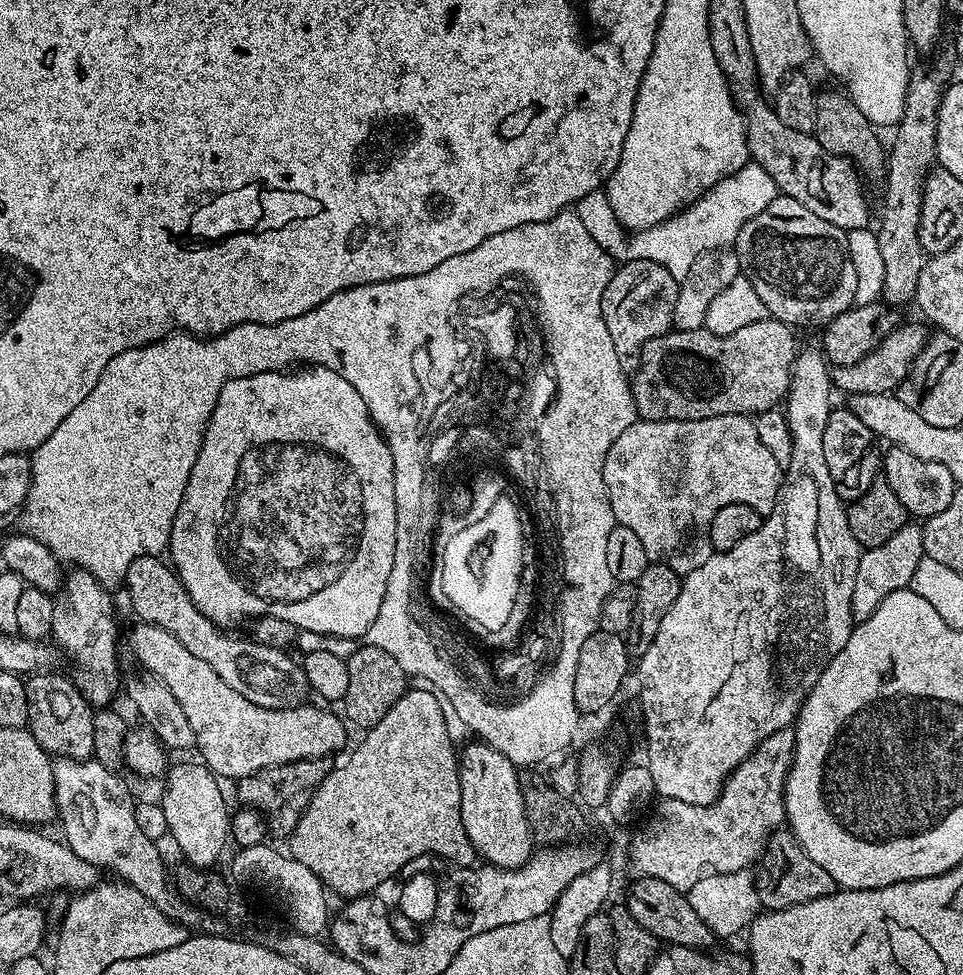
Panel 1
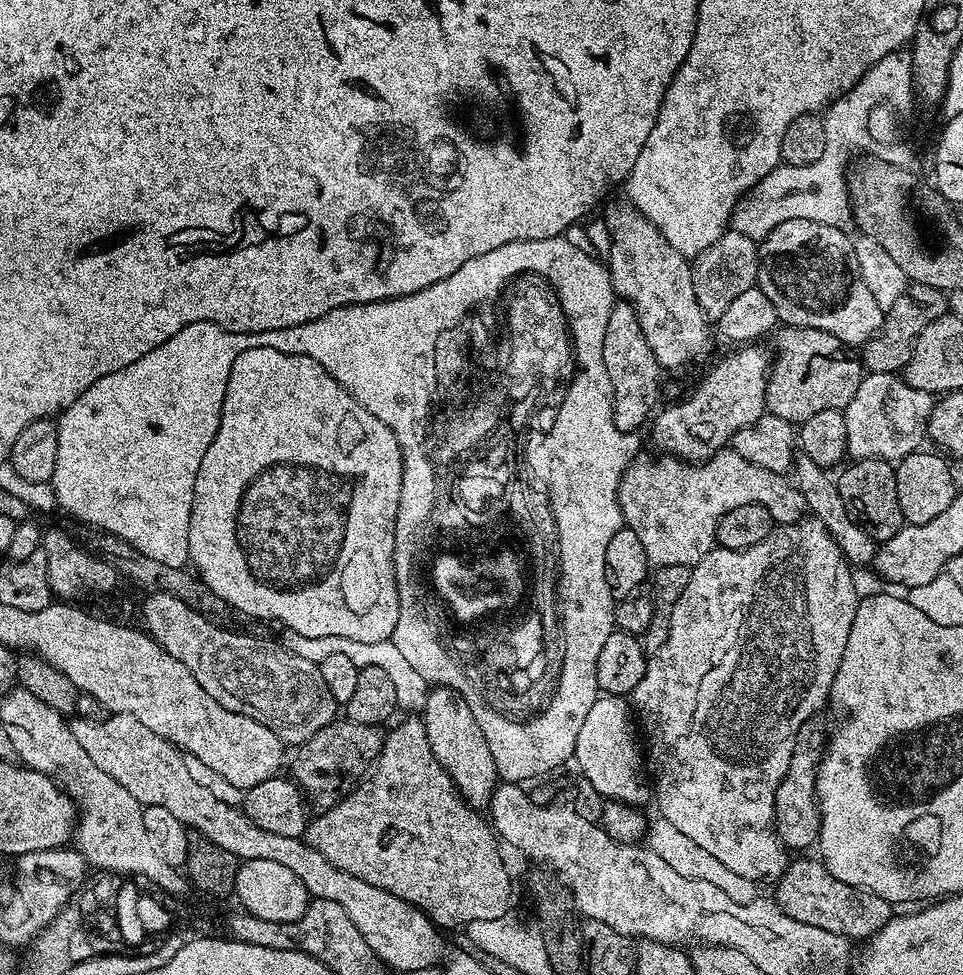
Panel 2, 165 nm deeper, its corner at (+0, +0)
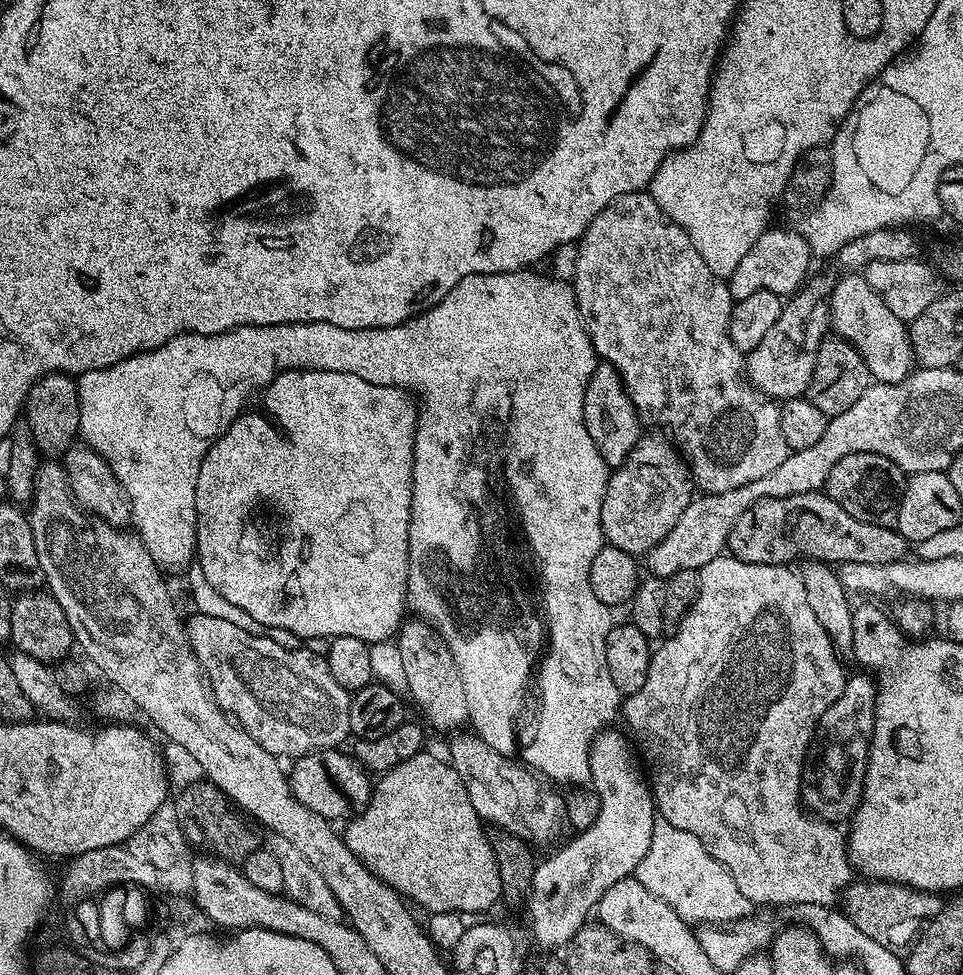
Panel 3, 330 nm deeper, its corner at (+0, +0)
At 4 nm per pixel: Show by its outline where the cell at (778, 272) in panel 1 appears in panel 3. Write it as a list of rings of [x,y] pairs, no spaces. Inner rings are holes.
[[[848,274],[845,280],[831,285],[828,298],[830,328],[841,340],[855,346],[868,367],[868,375],[881,384],[897,384],[914,371],[912,343],[905,321],[890,311],[890,306],[878,298],[870,282],[862,274]]]

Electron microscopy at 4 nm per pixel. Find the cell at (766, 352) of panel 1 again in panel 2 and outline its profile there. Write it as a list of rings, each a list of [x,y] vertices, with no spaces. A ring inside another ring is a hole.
[[[780,326],[775,329],[776,356],[774,352],[774,363],[768,373],[768,385],[766,386],[766,398],[764,399],[767,411],[773,416],[782,418],[793,426],[799,426],[818,414],[821,410],[844,409],[858,394],[858,386],[864,379],[866,372],[858,359],[857,353],[850,350],[849,345],[843,344],[834,334],[817,328],[794,328],[791,326]]]

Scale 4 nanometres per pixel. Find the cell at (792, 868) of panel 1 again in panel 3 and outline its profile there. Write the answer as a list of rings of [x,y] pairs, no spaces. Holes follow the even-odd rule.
[[[857,879],[842,893],[843,911],[852,919],[854,926],[874,938],[886,950],[904,954],[911,949],[924,927],[943,910],[945,901],[935,892],[920,892],[908,884],[891,884],[888,880]]]

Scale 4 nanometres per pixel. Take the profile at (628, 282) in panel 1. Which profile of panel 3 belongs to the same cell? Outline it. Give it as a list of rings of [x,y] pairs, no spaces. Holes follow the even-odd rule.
[[[597,363],[594,374],[586,386],[584,395],[584,421],[590,430],[590,438],[594,438],[594,446],[598,446],[598,454],[608,463],[609,469],[615,470],[626,462],[630,450],[642,435],[642,417],[632,405],[632,399],[624,388],[624,379],[613,364]]]

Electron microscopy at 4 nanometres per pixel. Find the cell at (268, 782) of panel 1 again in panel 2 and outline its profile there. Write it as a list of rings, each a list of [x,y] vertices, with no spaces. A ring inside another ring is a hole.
[[[347,718],[332,720],[318,734],[295,749],[291,779],[304,793],[305,801],[313,809],[333,808],[337,800],[348,795],[357,783],[367,777],[370,769],[380,758],[386,732],[381,725],[363,724]]]

